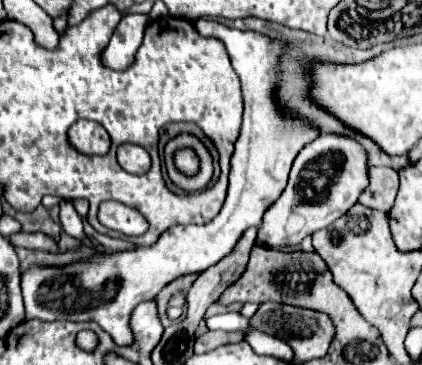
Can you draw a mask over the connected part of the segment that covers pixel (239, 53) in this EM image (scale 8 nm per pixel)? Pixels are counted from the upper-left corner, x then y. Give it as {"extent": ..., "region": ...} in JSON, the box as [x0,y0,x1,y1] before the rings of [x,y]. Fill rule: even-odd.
{"extent":[21,18,319,346],"region":[[[207,18],[197,19],[195,27],[201,36],[217,38],[227,48],[233,70],[241,80],[245,104],[241,136],[237,138],[235,152],[231,156],[229,192],[221,212],[203,226],[171,226],[153,246],[139,246],[119,254],[97,256],[63,268],[29,268],[21,278],[27,320],[95,320],[111,334],[115,344],[129,346],[133,342],[129,326],[133,308],[139,302],[155,298],[167,282],[183,274],[203,272],[225,258],[247,228],[257,228],[261,224],[263,212],[281,196],[295,156],[305,144],[319,136],[319,130],[313,124],[303,118],[289,116],[275,98],[277,64],[281,54],[291,50],[289,44],[273,40],[261,32],[243,32]]]}

